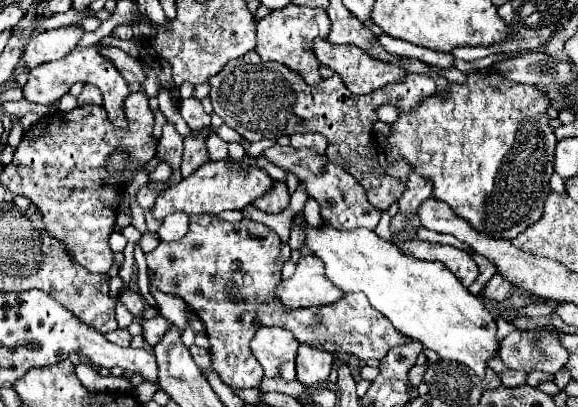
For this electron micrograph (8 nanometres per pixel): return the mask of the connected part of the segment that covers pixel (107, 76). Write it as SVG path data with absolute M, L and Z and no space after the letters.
M94 44L90 48L80 48L76 46L68 56L60 58L60 60L54 60L54 62L44 62L40 66L36 66L32 72L28 72L28 82L22 86L22 92L24 92L24 98L30 100L30 102L36 102L36 104L44 104L50 112L56 112L56 100L60 100L72 84L76 82L82 82L82 84L94 84L96 88L100 88L102 92L102 98L104 98L104 108L110 116L110 120L114 120L116 126L120 128L126 128L124 124L124 112L122 112L122 102L124 98L130 94L128 90L128 82L120 76L120 72L112 66L112 62L100 54L100 50L106 48L104 44Z

